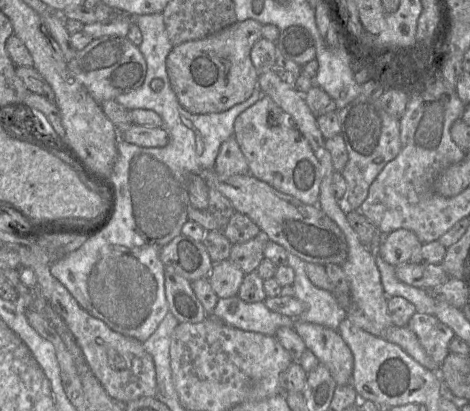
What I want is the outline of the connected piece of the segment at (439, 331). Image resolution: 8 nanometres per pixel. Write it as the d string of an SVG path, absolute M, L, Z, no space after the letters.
M419 312L413 314L407 327L416 334L428 356L441 365L450 352L448 346L454 331L435 315Z

